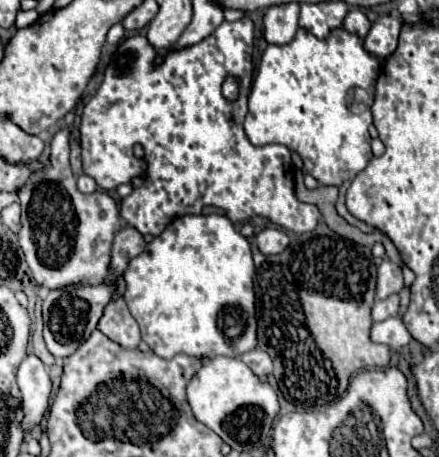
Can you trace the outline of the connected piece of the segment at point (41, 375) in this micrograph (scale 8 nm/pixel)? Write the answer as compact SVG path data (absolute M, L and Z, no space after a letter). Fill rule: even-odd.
M37 355L25 357L17 371L17 383L23 393L23 429L31 431L33 425L39 425L43 419L47 407L49 407L49 395L51 395L51 379L49 371L43 365L43 361Z

